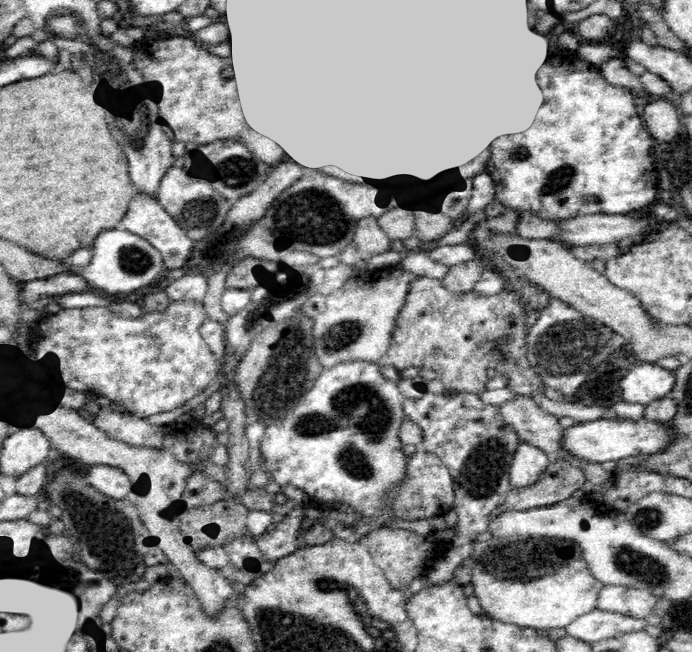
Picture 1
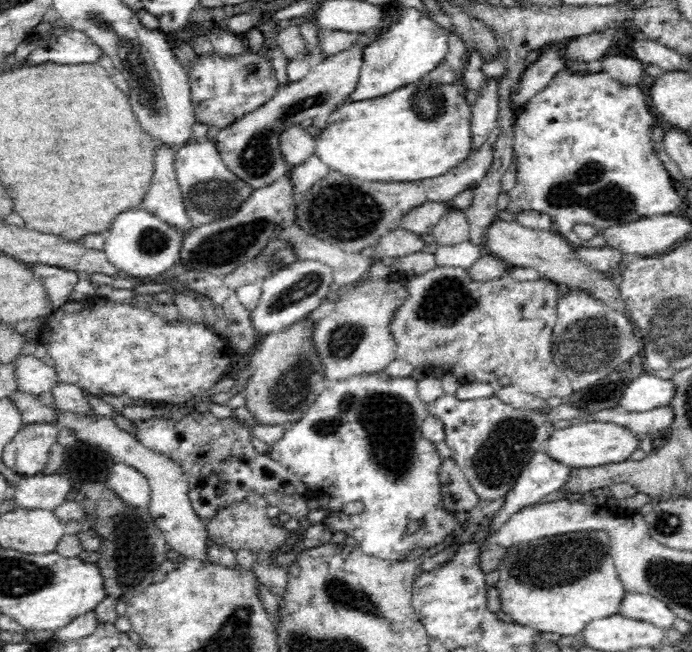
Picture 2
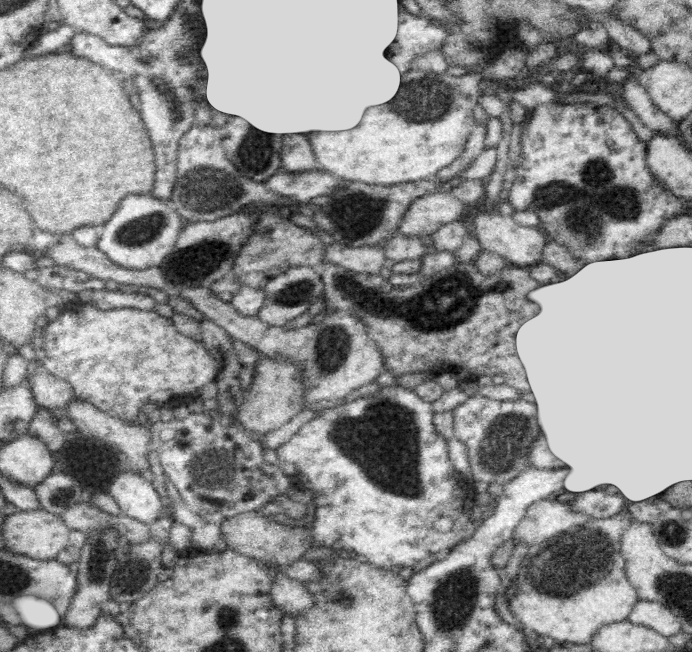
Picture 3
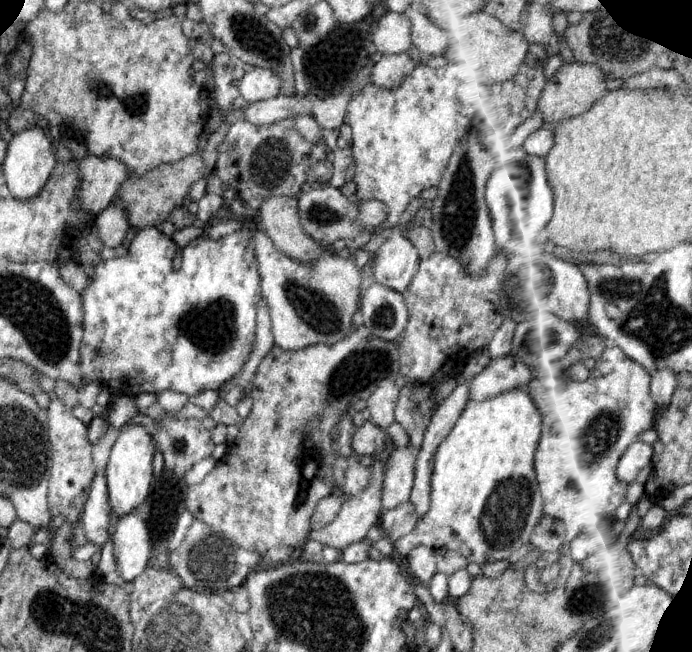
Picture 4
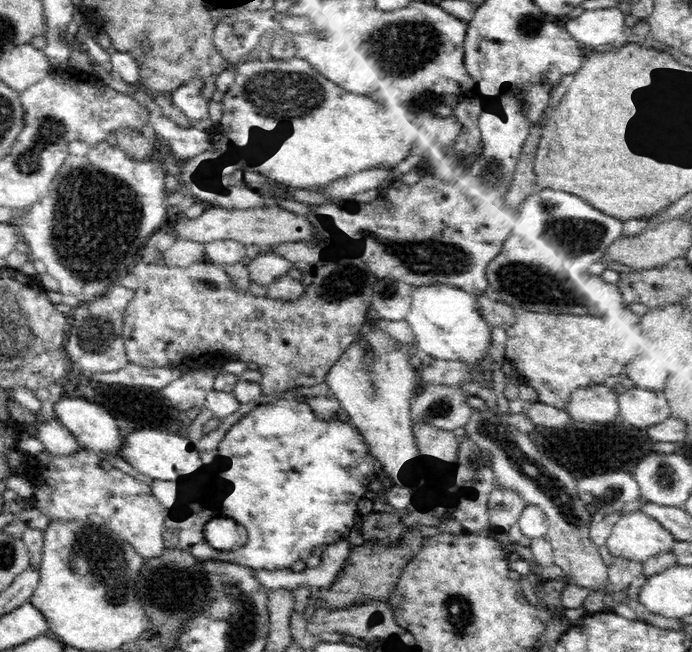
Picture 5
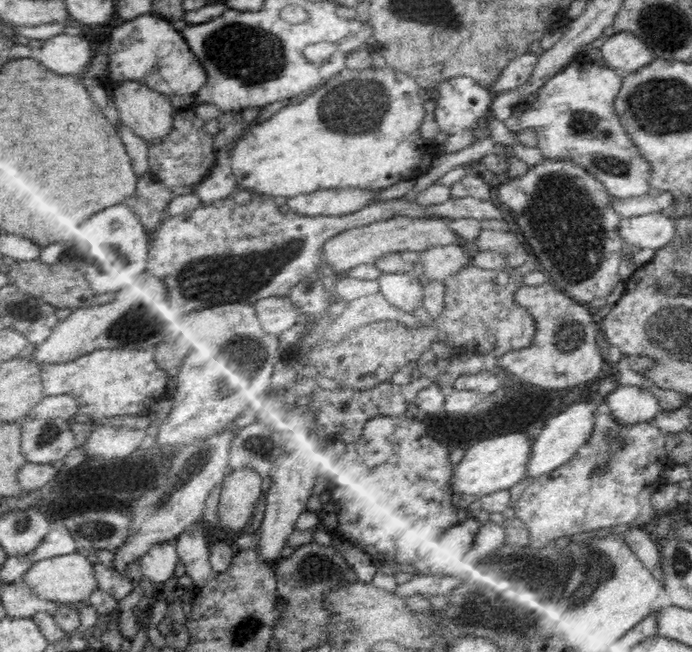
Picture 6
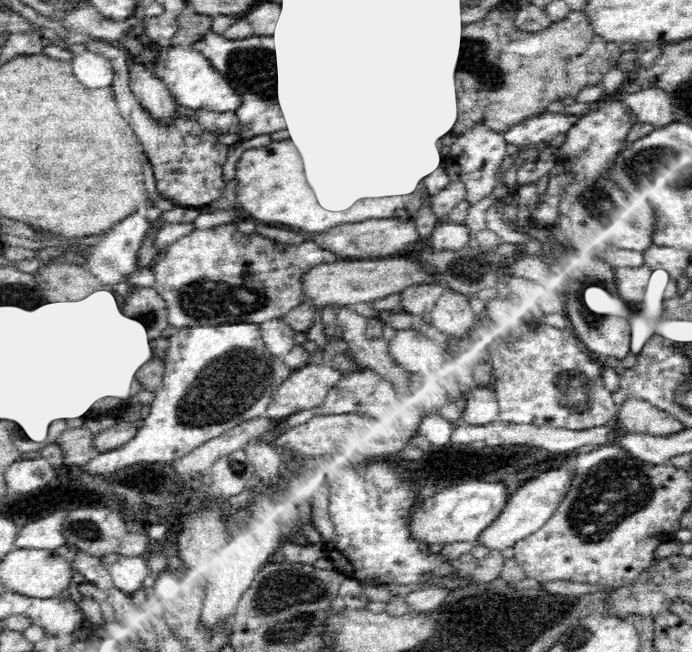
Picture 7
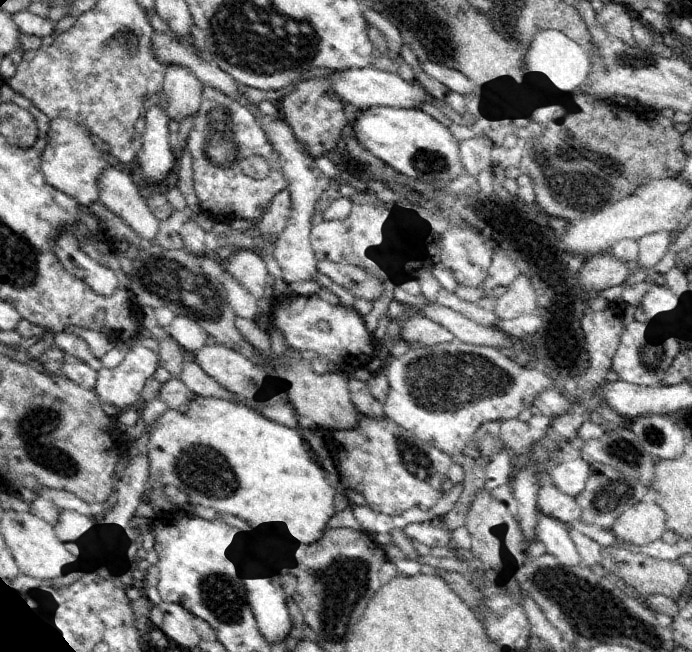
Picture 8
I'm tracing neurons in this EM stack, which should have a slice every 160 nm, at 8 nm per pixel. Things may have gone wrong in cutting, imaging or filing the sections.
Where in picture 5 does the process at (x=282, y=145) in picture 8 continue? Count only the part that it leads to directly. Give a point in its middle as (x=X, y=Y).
(x=265, y=267)

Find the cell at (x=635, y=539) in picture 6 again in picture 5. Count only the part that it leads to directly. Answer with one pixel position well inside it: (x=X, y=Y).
(x=18, y=592)

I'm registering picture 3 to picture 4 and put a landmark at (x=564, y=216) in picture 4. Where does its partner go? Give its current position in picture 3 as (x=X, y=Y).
(x=131, y=176)

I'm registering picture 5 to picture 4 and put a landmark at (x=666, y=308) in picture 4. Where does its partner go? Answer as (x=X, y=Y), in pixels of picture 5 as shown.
(x=530, y=47)

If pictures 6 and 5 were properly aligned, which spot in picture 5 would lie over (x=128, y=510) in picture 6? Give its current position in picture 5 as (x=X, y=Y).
(x=560, y=476)

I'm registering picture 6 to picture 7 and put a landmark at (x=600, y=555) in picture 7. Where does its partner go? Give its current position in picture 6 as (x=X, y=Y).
(x=610, y=504)

